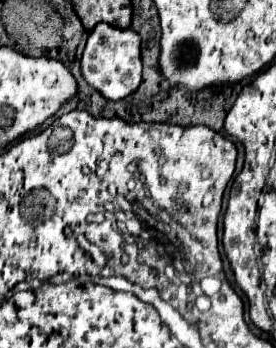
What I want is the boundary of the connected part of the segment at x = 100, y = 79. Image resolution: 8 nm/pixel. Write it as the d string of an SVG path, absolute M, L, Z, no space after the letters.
M109 24L95 26L93 32L89 34L83 58L81 58L81 68L85 80L97 88L107 100L121 100L129 94L133 94L139 84L141 84L141 70L143 70L143 60L141 60L141 36L133 28L119 30Z

